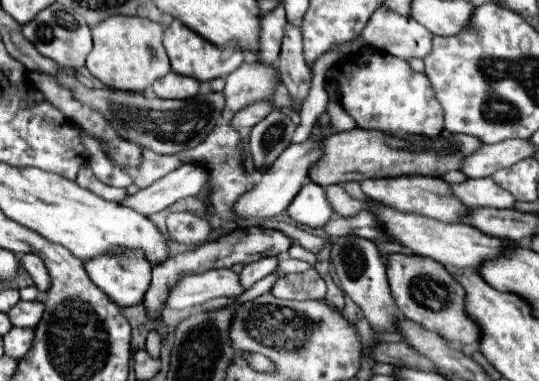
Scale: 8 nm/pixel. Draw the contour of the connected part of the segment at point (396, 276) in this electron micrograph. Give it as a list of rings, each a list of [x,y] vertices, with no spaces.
[[[390,255],[386,259],[388,285],[398,311],[422,323],[430,331],[438,331],[448,343],[472,345],[480,343],[480,325],[466,315],[464,287],[448,273],[448,269],[428,257],[420,255]]]

